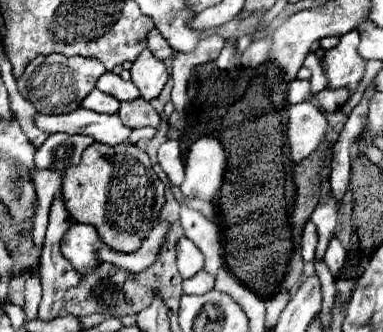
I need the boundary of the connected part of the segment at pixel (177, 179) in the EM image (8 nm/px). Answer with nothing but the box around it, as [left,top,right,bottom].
[158,141,184,185]

